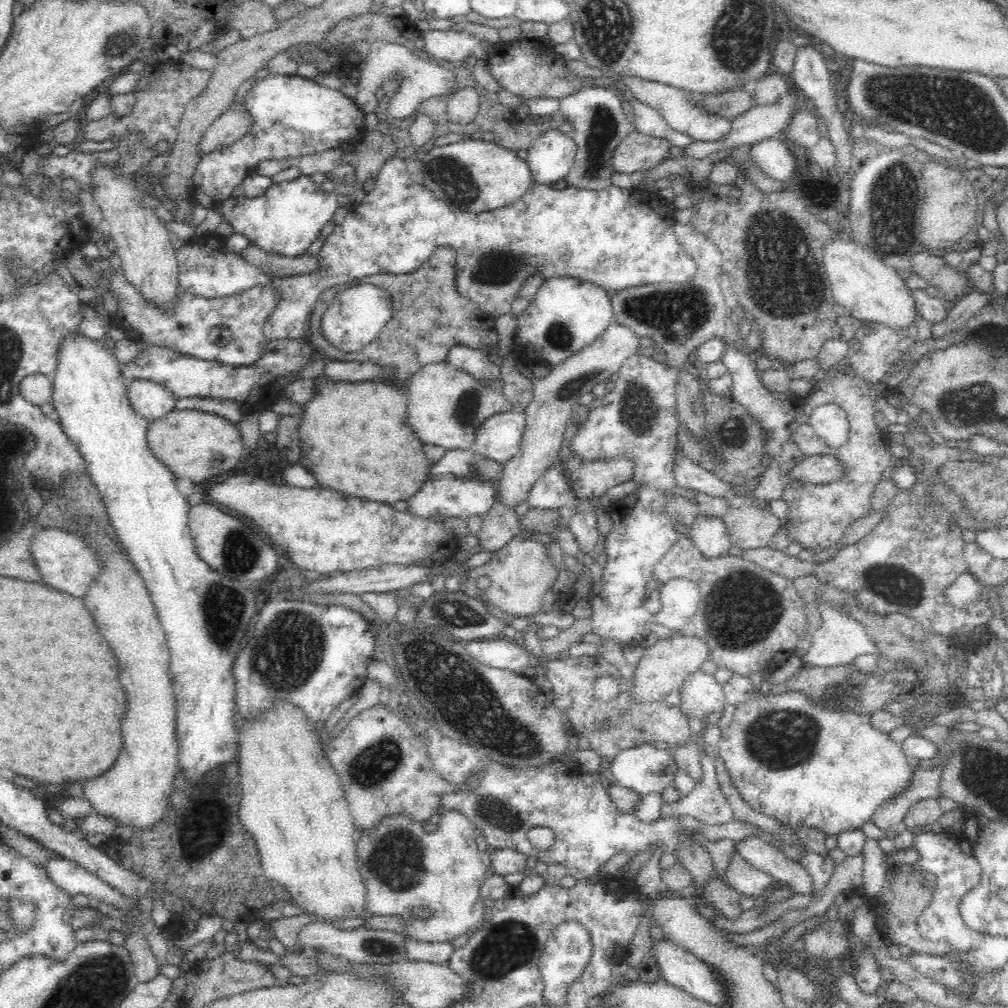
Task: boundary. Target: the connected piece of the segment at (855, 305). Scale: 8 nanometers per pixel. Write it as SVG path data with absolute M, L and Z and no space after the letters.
M836 238L834 244L830 242L824 252L824 266L834 292L834 302L844 314L850 314L862 326L876 322L890 328L892 332L902 332L916 326L914 322L918 316L918 306L908 282L902 280L896 270L886 268L878 256L872 256L852 238Z

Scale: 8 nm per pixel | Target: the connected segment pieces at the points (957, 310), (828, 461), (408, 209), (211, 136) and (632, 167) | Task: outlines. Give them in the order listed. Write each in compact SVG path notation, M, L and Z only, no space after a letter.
M976 292L960 298L956 302L956 306L952 308L952 312L948 314L948 320L942 322L942 324L934 324L932 326L934 338L938 338L938 336L942 336L942 334L946 334L950 330L956 330L962 324L966 324L978 310L982 310L984 306L988 306L988 300L990 300L988 296L982 296L982 294L976 294Z
M808 454L786 480L802 480L802 484L830 484L846 476L846 466L834 456L826 454Z
M396 156L394 160L386 162L378 174L376 188L360 198L354 198L352 212L334 226L334 232L326 238L320 258L324 260L324 270L306 276L290 276L284 278L268 276L254 266L246 264L240 254L226 250L222 244L214 248L204 240L184 244L176 248L178 268L180 268L180 292L194 294L202 298L220 298L242 294L250 288L272 288L276 296L276 304L270 310L270 316L264 320L264 336L270 340L284 340L284 338L306 338L308 320L318 304L320 294L340 282L356 282L356 278L372 276L372 274L406 274L420 268L436 248L452 248L456 252L456 268L458 268L458 292L470 300L474 300L484 312L500 318L512 312L512 304L520 294L524 280L530 272L542 272L544 278L550 276L576 276L582 280L590 280L600 284L608 292L620 292L634 286L644 284L658 284L658 282L686 282L696 274L694 260L680 250L676 236L672 232L672 204L664 202L658 196L658 190L644 190L644 188L608 188L602 192L566 186L564 190L554 190L540 184L530 184L530 190L508 206L488 210L488 212L454 212L444 202L434 198L432 190L424 184L412 182L408 174L408 160Z
M232 102L228 106L228 110L204 134L204 138L200 142L202 156L218 152L224 146L238 142L254 126L256 126L256 118L252 118L250 110L246 108L246 102Z
M632 130L614 152L614 170L618 174L648 172L666 158L672 158L672 152L668 152L670 144L672 142L668 138L648 136Z

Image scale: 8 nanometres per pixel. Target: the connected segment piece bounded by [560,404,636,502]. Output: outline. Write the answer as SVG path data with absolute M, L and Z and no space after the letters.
M576 406L572 410L572 416L570 420L566 422L566 436L564 436L564 444L560 448L560 460L568 466L568 474L572 478L572 482L576 482L576 492L578 492L578 500L590 500L590 498L596 498L596 496L604 496L612 486L616 484L626 484L626 482L634 482L634 470L636 470L636 462L634 458L628 458L628 456L618 456L618 458L606 458L606 460L584 460L584 458L578 458L578 454L572 452L572 442L574 442L574 436L578 434L578 426L580 422L586 420L586 416L590 414L590 408L586 406Z

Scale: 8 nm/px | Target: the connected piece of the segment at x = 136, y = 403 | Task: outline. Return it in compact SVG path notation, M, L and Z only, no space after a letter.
M136 380L126 388L128 388L128 402L132 410L148 424L152 424L154 420L160 420L176 406L176 398L172 398L172 394L166 392L166 388L160 388L158 384Z

